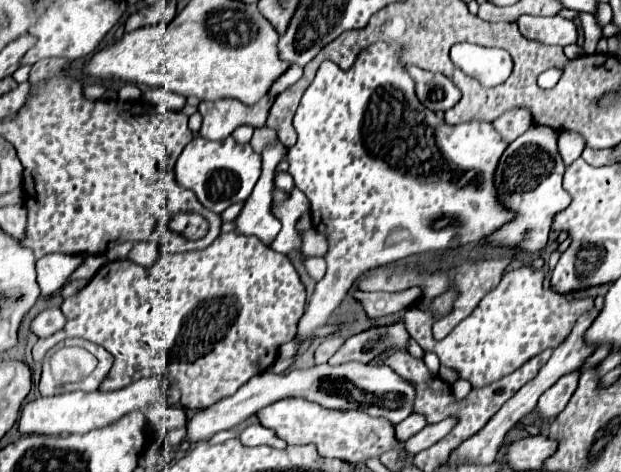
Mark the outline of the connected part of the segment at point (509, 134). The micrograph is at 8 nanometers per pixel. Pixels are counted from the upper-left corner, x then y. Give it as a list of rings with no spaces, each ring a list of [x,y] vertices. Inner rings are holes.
[[[509,109],[505,115],[493,121],[493,127],[503,133],[505,141],[515,141],[531,127],[531,123],[531,113],[527,113],[527,109]]]

